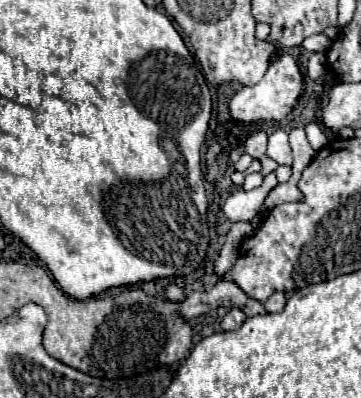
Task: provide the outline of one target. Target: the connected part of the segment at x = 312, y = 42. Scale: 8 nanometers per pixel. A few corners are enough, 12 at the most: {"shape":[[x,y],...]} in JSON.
{"shape":[[324,34],[310,36],[302,42],[306,52],[326,52],[332,40]]}

